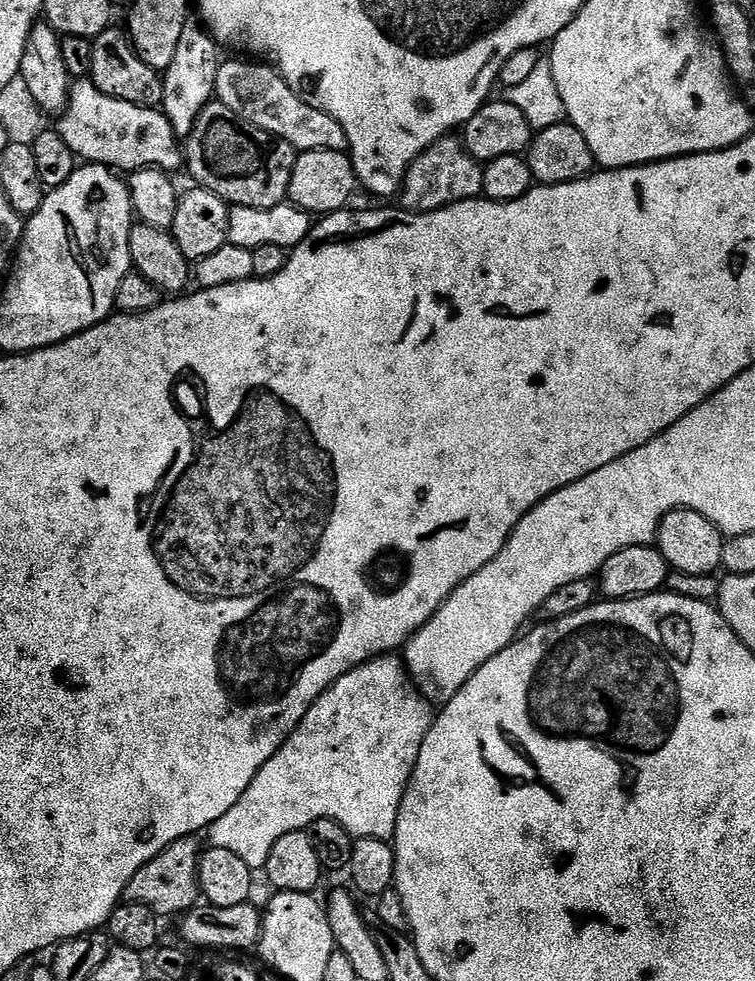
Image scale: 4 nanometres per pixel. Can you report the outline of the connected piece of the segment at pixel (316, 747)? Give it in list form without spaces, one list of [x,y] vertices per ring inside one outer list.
[[[399,655],[378,656],[360,664],[342,674],[342,678],[331,684],[318,702],[306,710],[306,718],[302,718],[274,758],[258,770],[254,782],[246,786],[246,794],[242,794],[218,822],[208,827],[207,843],[218,850],[230,850],[253,870],[262,870],[278,838],[305,831],[319,820],[338,821],[354,838],[369,836],[391,841],[396,835],[404,791],[418,762],[418,750],[422,750],[422,742],[433,719],[433,705],[412,683],[408,666]]]

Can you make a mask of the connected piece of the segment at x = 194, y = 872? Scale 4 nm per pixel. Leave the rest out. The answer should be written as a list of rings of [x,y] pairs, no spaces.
[[[184,836],[166,846],[166,850],[162,850],[153,860],[146,862],[146,866],[142,866],[142,870],[138,870],[134,878],[130,878],[124,891],[124,900],[130,904],[150,906],[150,910],[154,910],[160,918],[176,915],[179,917],[192,911],[202,896],[199,882],[202,845],[200,846],[198,841],[196,836]]]

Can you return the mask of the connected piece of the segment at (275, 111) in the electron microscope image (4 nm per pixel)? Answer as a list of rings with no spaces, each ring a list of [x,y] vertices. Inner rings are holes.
[[[225,59],[221,63],[215,94],[215,99],[219,103],[234,110],[238,118],[266,130],[276,139],[290,142],[290,146],[294,146],[297,153],[310,150],[348,151],[346,130],[342,130],[342,126],[338,126],[338,122],[330,118],[330,114],[307,104],[284,81],[277,69],[264,62],[248,60]],[[251,62],[256,64],[251,64]]]

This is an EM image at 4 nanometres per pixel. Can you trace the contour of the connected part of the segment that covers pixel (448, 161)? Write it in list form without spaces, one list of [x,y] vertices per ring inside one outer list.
[[[449,134],[434,142],[408,167],[404,176],[404,187],[398,193],[399,207],[406,212],[433,212],[442,210],[454,202],[475,200],[483,197],[481,161],[473,158],[464,148],[463,139]]]

